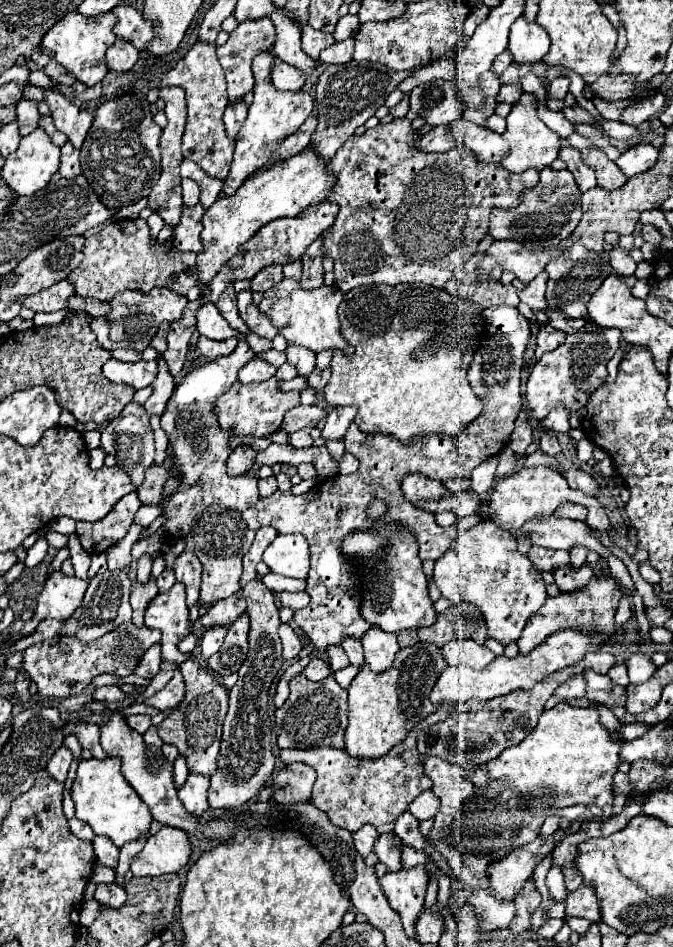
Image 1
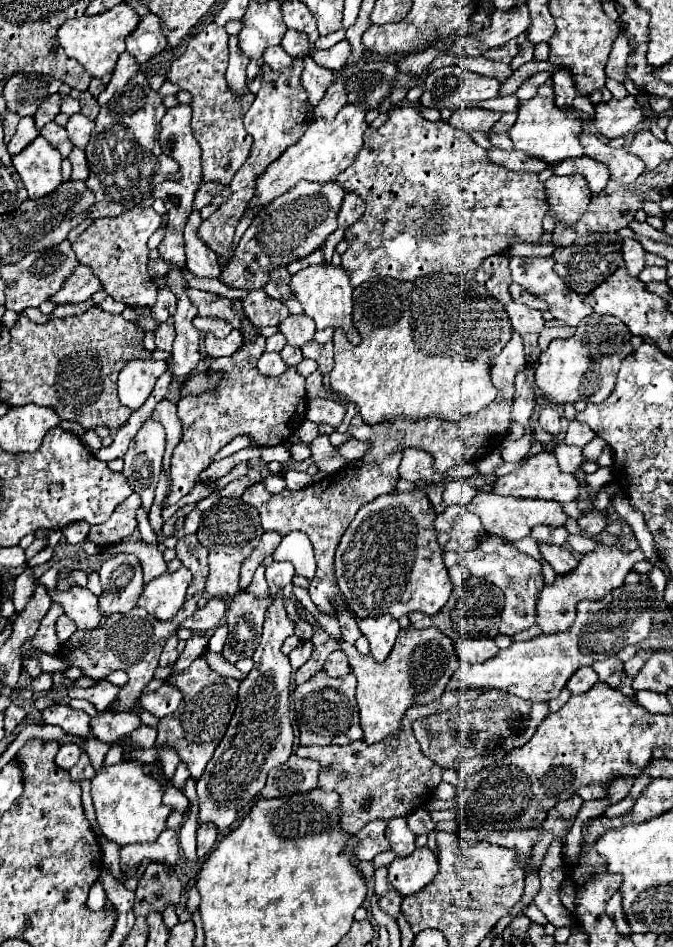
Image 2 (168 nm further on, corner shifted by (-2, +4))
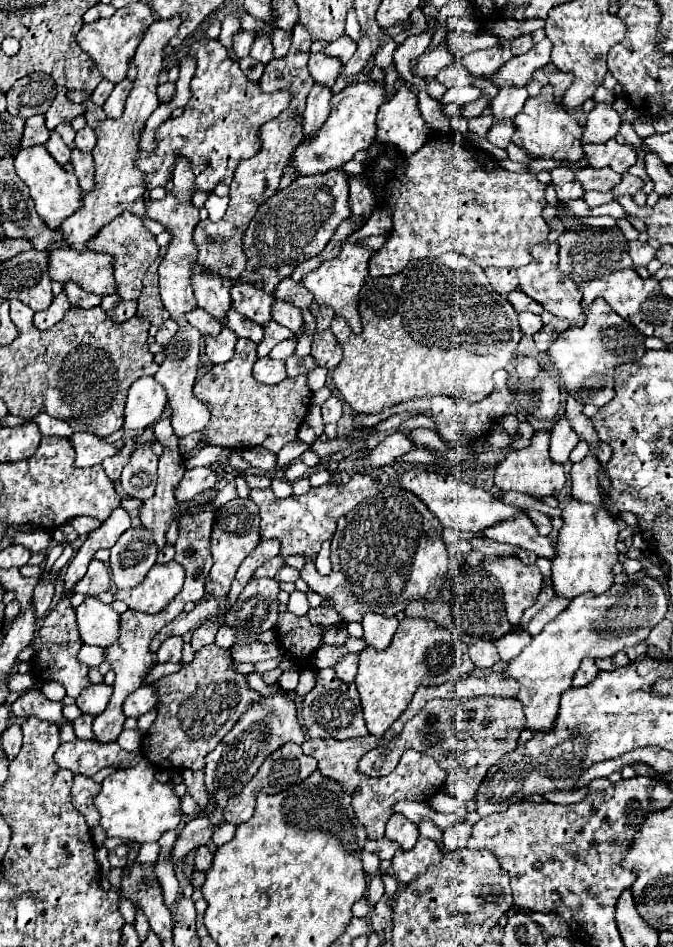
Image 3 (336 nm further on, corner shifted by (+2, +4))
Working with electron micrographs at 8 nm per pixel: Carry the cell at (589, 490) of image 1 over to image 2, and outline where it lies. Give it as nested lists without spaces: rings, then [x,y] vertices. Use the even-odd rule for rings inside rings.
[[[562,441],[556,443],[556,459],[558,459],[558,465],[562,467],[562,471],[566,473],[574,473],[580,463],[582,463],[582,449],[580,447],[574,447],[574,445],[564,445]]]

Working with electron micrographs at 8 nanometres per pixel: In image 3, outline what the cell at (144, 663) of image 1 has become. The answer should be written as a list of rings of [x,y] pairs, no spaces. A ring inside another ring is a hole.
[[[168,637],[162,647],[158,649],[156,653],[156,661],[158,663],[164,663],[164,661],[170,661],[170,663],[180,663],[182,659],[182,637]]]

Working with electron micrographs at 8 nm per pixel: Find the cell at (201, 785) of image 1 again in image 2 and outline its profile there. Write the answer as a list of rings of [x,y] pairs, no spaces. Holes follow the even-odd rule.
[[[210,823],[206,827],[198,827],[198,857],[206,859],[210,855],[210,851],[214,849],[218,837],[218,829]]]

